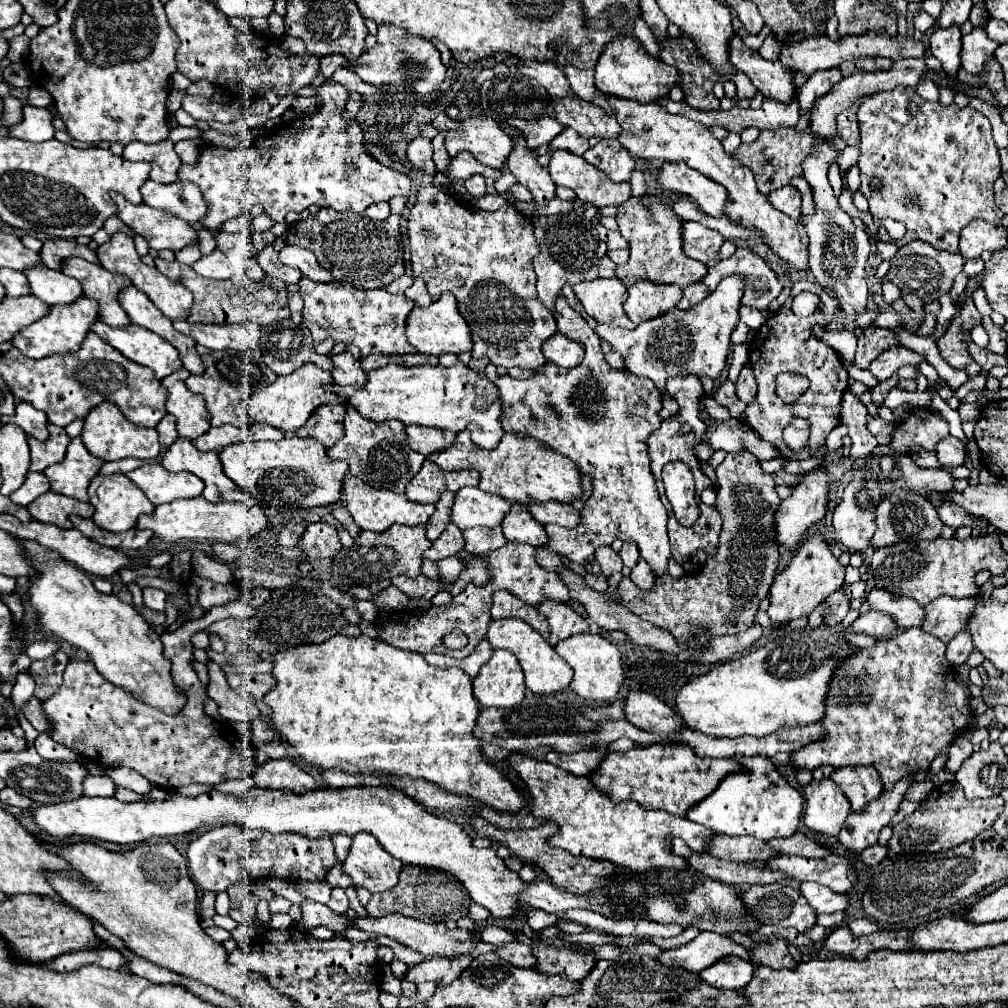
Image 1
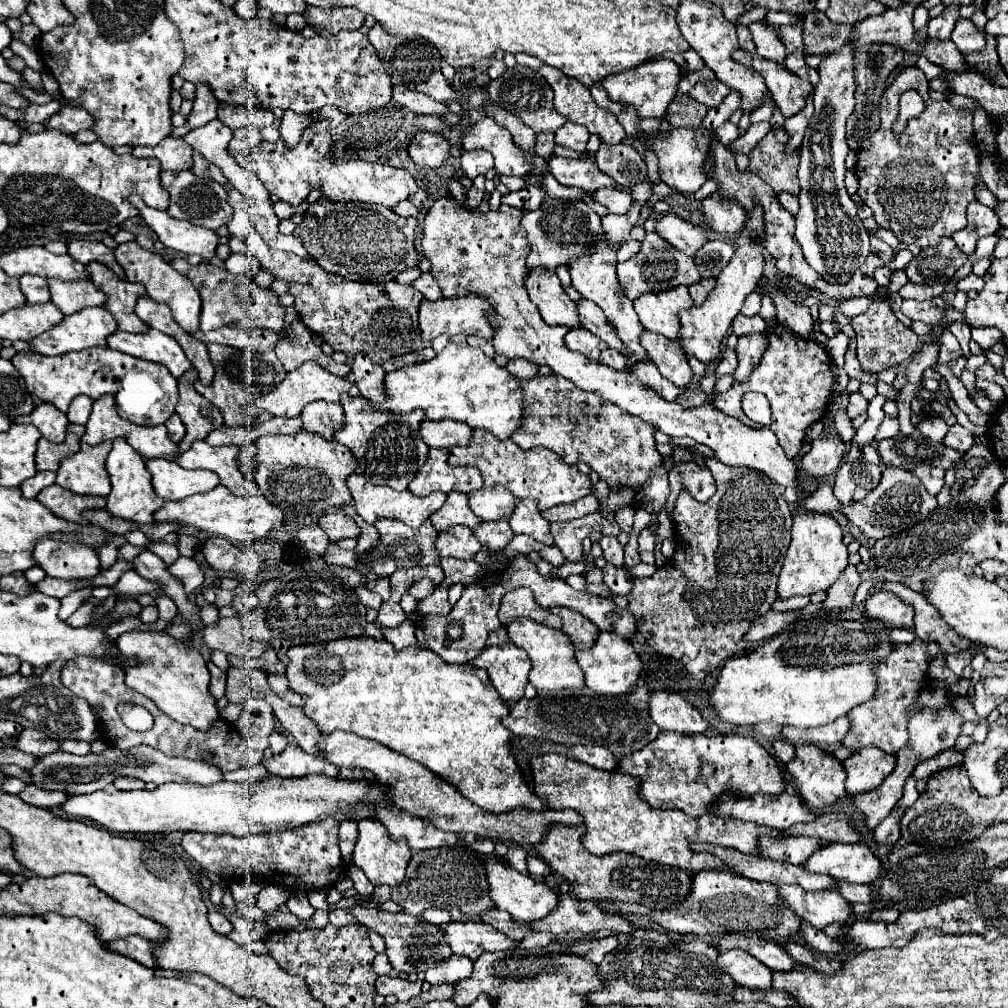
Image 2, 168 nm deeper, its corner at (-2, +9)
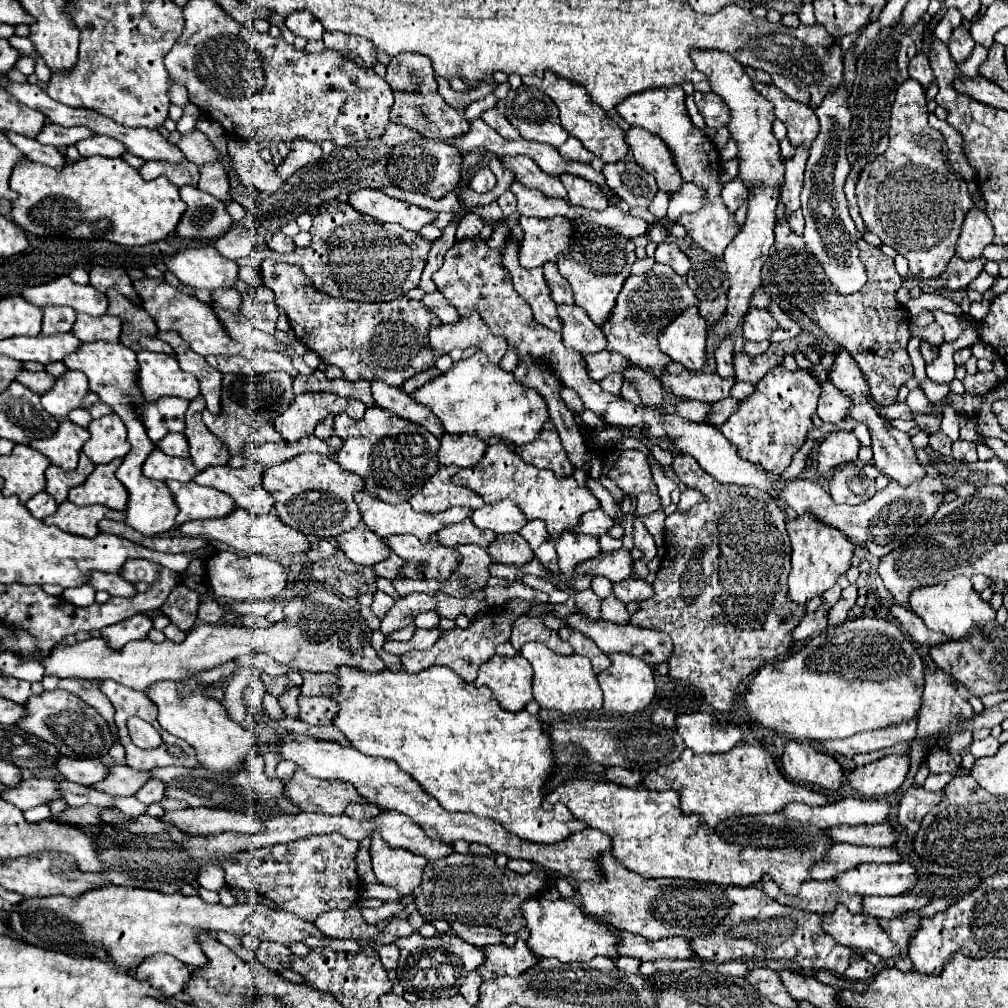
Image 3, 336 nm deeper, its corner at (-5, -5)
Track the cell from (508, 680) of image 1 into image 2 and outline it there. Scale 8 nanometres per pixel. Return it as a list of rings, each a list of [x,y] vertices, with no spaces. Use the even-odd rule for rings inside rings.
[[[512,643],[486,647],[474,659],[474,665],[488,671],[494,689],[504,701],[516,703],[524,697],[524,687],[528,683],[530,671],[530,659],[524,649]]]

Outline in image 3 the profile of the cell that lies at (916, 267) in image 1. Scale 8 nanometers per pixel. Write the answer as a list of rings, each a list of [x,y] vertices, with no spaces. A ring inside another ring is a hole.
[[[953,255],[947,271],[937,279],[937,285],[943,287],[945,291],[963,291],[983,271],[985,263],[987,259],[983,255],[977,259],[969,259],[969,261]]]

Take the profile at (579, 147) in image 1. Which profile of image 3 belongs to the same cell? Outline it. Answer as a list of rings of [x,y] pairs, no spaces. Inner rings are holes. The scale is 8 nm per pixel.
[[[569,137],[561,147],[557,147],[557,151],[561,153],[563,159],[571,159],[571,161],[591,163],[591,159],[593,159],[593,155],[575,137]]]

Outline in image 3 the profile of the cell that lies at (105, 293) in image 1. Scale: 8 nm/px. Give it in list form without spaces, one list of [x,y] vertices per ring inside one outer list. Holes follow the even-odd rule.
[[[109,289],[107,297],[109,297],[107,313],[115,315],[115,317],[119,317],[123,321],[121,343],[125,347],[133,349],[135,353],[145,349],[145,351],[173,355],[173,349],[167,343],[163,343],[163,341],[159,341],[155,337],[157,335],[157,325],[155,325],[153,317],[145,309],[133,305],[129,299],[119,295],[115,289]]]

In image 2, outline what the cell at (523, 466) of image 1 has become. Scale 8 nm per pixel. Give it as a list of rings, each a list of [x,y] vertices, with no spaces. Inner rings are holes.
[[[474,429],[474,437],[470,439],[470,445],[450,447],[448,463],[478,467],[484,477],[484,485],[502,485],[518,499],[534,499],[538,501],[540,511],[560,503],[574,503],[586,497],[592,487],[590,477],[580,473],[576,465],[566,465],[562,457],[558,457],[558,453],[550,449],[542,449],[540,453],[526,453],[512,439],[498,441],[482,429]]]

